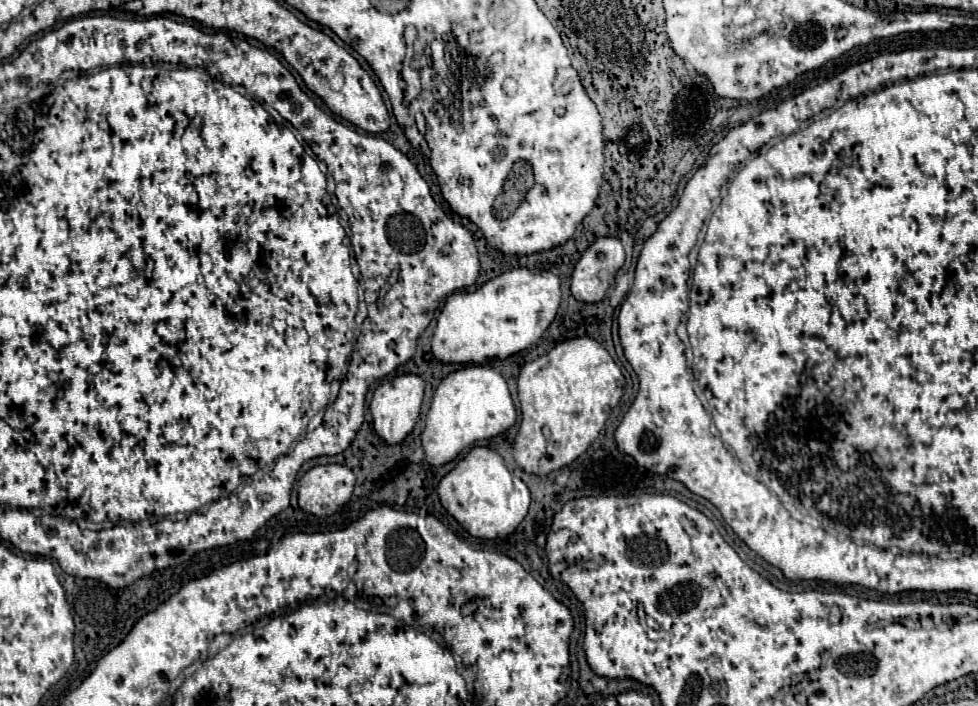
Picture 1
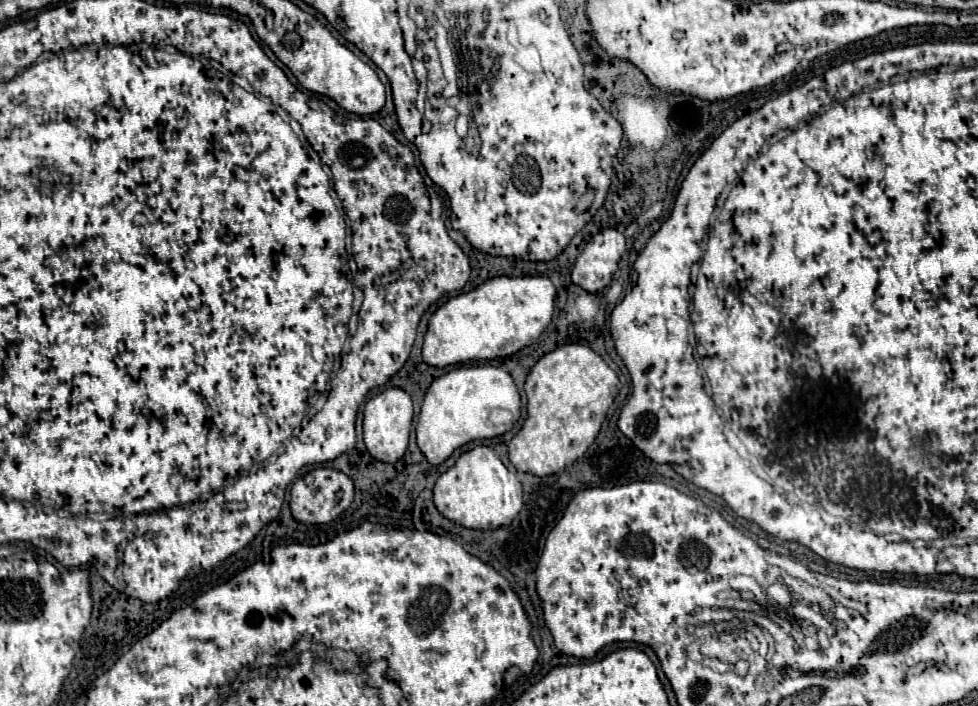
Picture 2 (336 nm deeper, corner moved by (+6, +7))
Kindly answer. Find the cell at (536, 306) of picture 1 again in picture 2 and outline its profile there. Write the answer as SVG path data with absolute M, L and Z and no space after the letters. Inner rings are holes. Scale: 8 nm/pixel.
M496 276L444 302L430 318L422 358L430 366L450 366L470 360L492 360L530 346L554 314L554 284L546 276Z

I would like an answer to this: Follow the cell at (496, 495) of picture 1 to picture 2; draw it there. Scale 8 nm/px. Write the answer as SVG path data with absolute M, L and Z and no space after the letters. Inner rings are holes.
M476 446L464 452L452 468L448 468L434 486L434 504L436 508L452 522L476 528L476 530L494 530L508 526L522 508L522 484L508 472L500 462L498 454L488 446Z

